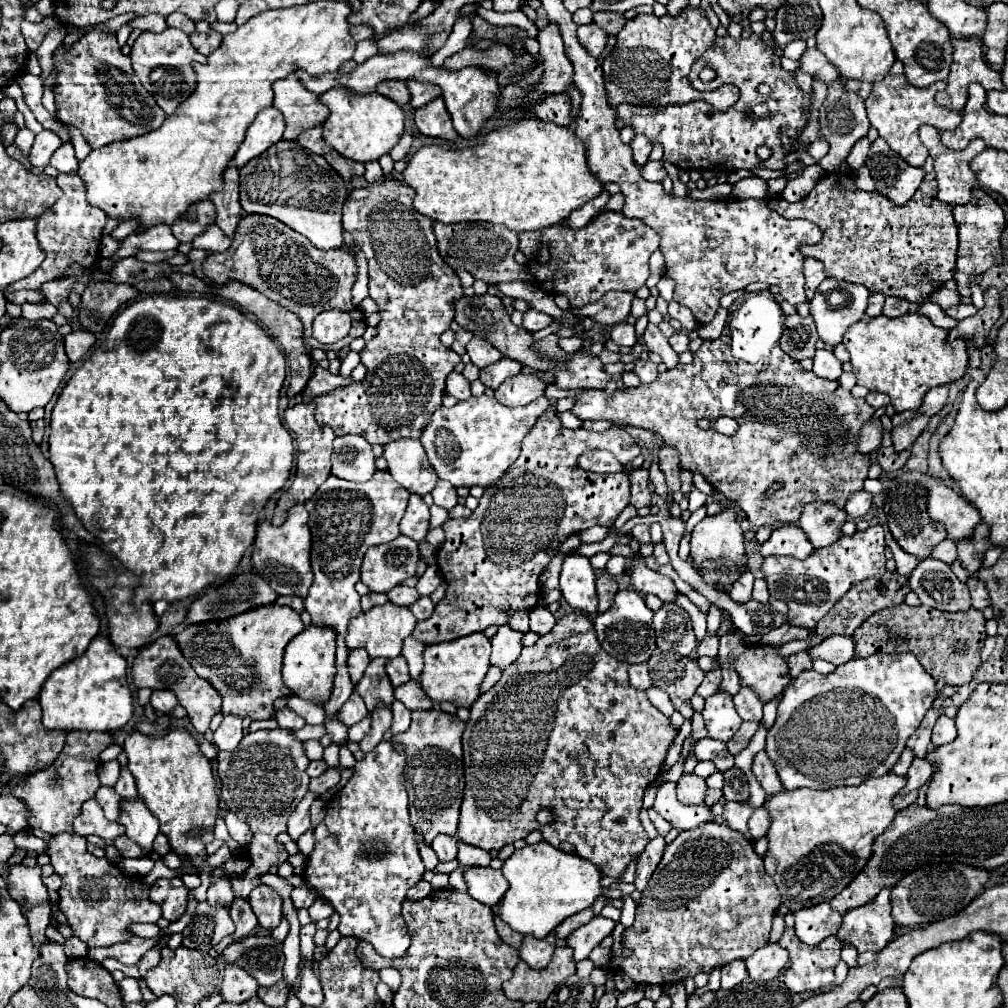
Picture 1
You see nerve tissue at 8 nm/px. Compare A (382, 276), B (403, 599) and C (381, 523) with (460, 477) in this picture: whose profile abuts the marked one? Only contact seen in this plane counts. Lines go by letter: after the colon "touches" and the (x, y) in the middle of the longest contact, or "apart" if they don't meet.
A: touches (429, 421)
B: apart
C: apart

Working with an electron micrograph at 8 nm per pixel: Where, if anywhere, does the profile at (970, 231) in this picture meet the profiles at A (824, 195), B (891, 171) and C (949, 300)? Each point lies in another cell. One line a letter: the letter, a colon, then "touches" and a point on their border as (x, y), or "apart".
A: touches (958, 241)
B: apart
C: touches (957, 288)

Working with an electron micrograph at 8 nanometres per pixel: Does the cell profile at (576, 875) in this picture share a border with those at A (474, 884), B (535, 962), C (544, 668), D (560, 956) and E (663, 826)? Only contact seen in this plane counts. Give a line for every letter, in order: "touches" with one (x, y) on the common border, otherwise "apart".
A: touches (506, 890)
B: touches (538, 937)
C: touches (576, 855)
D: apart
E: apart

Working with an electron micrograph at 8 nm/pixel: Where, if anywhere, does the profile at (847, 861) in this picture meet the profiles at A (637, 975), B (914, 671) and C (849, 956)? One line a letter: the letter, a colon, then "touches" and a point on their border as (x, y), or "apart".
A: touches (772, 879)
B: touches (862, 782)
C: apart

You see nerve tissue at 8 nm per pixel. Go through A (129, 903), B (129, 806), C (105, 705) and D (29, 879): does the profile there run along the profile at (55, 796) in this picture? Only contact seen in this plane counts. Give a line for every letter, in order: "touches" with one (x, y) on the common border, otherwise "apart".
A: touches (61, 831)
B: apart
C: touches (90, 730)
D: apart

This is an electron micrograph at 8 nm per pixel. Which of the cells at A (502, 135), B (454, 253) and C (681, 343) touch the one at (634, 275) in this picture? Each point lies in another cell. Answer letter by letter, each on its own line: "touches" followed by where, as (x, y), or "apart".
A: touches (550, 226)
B: touches (530, 273)
C: apart

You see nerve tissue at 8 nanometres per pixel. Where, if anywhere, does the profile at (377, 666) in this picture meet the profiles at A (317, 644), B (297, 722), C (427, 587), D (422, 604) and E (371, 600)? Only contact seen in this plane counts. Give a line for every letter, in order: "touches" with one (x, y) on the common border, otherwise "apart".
A: apart
B: apart
C: apart
D: apart
E: apart

